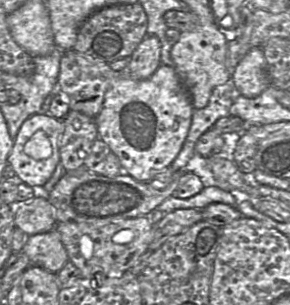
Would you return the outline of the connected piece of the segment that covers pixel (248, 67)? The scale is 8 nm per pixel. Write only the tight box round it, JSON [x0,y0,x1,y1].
[231,47,269,98]

